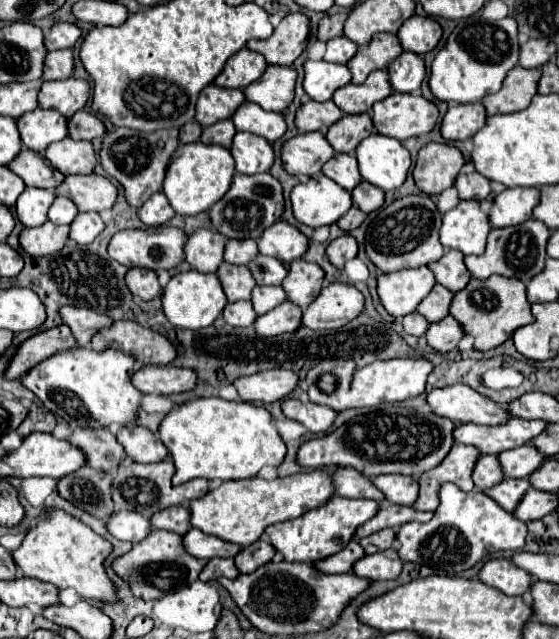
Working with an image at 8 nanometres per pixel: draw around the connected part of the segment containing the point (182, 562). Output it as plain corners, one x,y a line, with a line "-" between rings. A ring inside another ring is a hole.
153,530
145,542
139,542
133,546
131,552
117,558
113,564
113,570
131,586
131,592
137,598
143,600
157,600
165,594
177,592
189,584
193,584
199,578
199,572
209,560
195,558
185,552
183,548
183,536
167,530

